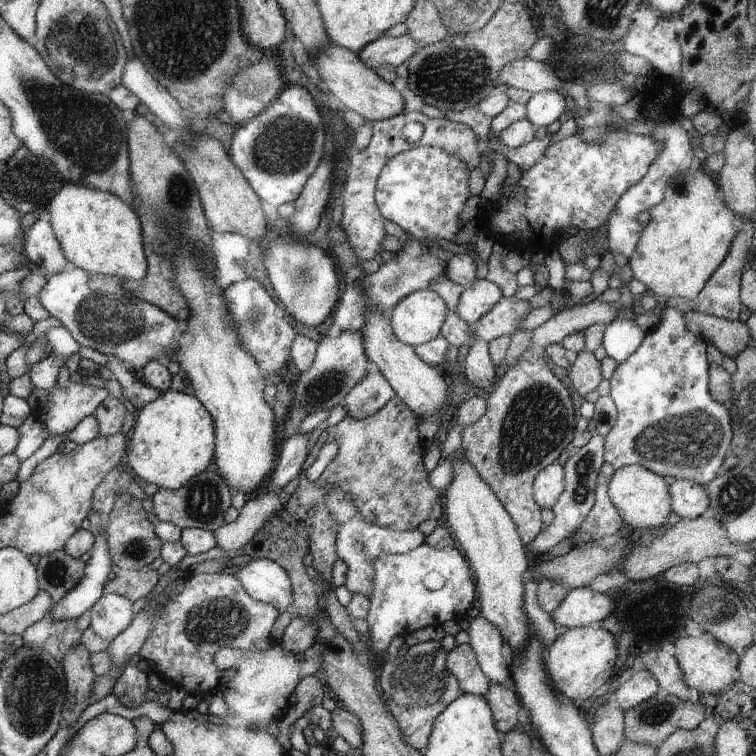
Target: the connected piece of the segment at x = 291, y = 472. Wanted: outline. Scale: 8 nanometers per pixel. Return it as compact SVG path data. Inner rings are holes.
M293 434L291 438L285 438L281 444L281 456L277 458L275 470L269 474L265 482L269 482L269 488L283 488L289 480L299 476L303 472L303 462L307 458L307 438L309 434Z

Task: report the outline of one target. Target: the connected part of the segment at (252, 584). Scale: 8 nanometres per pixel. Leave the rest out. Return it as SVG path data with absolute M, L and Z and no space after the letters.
M251 560L241 568L231 568L241 580L245 590L263 604L271 604L277 610L291 610L293 604L293 582L285 568L271 560Z

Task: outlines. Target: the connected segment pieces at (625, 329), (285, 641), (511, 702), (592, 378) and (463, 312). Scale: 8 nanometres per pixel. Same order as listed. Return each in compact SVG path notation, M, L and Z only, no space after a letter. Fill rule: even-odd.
M617 318L615 322L607 324L607 328L605 328L603 348L609 358L613 358L617 364L621 364L639 348L643 338L645 338L645 332L633 320Z
M293 616L293 620L285 628L279 644L281 644L281 648L287 648L295 656L299 652L305 652L307 648L313 648L317 632L319 632L319 626L315 622Z
M493 684L487 694L485 700L489 702L489 708L493 710L493 718L497 724L497 730L503 734L509 734L513 728L519 726L517 722L517 710L519 710L519 696L515 690L505 688L505 684Z
M579 352L577 358L571 362L569 372L569 384L577 390L579 396L587 396L589 392L595 392L601 378L599 360L595 360L593 352Z
M477 280L471 288L461 292L455 314L473 330L481 316L485 316L501 298L499 286L487 280Z

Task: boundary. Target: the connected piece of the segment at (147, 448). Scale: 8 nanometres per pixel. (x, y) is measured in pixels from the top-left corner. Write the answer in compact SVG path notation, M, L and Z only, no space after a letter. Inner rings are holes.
M167 390L157 400L135 410L135 426L129 432L129 450L123 458L133 478L143 486L155 484L159 490L181 490L187 482L205 472L213 454L213 426L209 410L197 396Z

